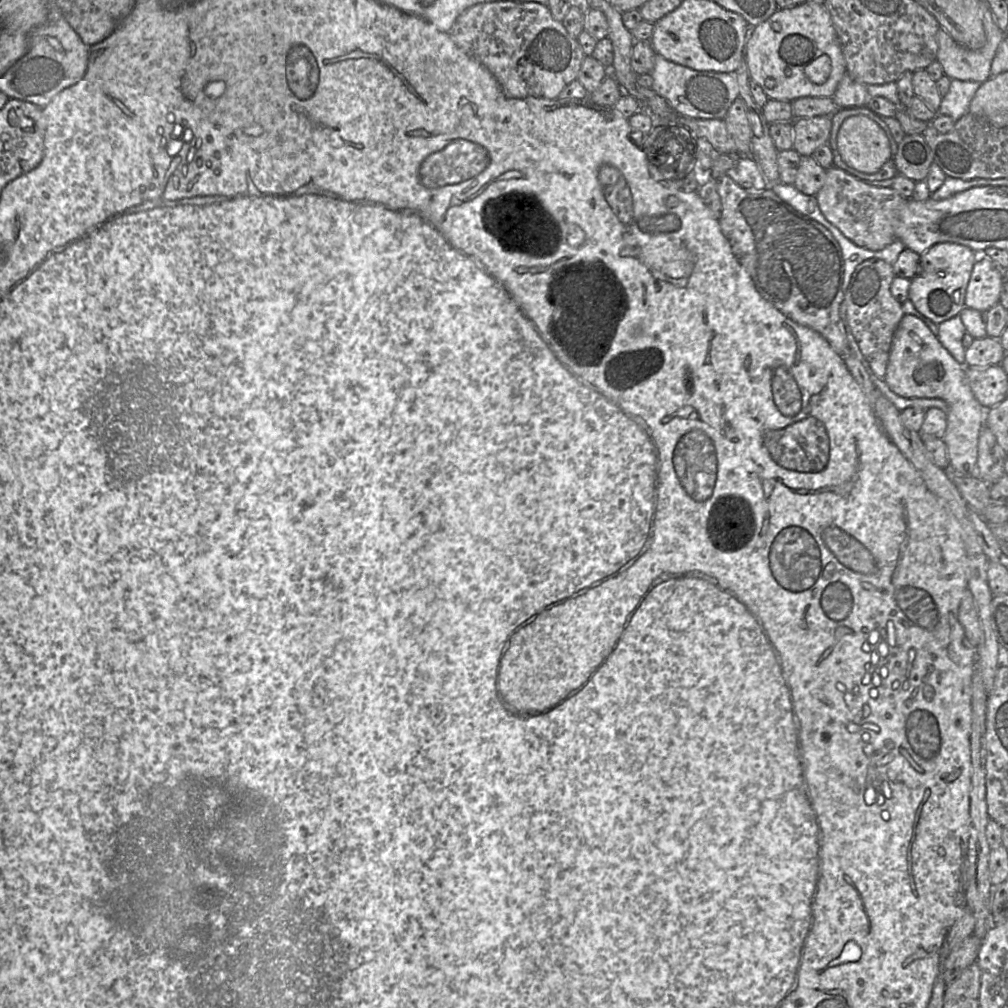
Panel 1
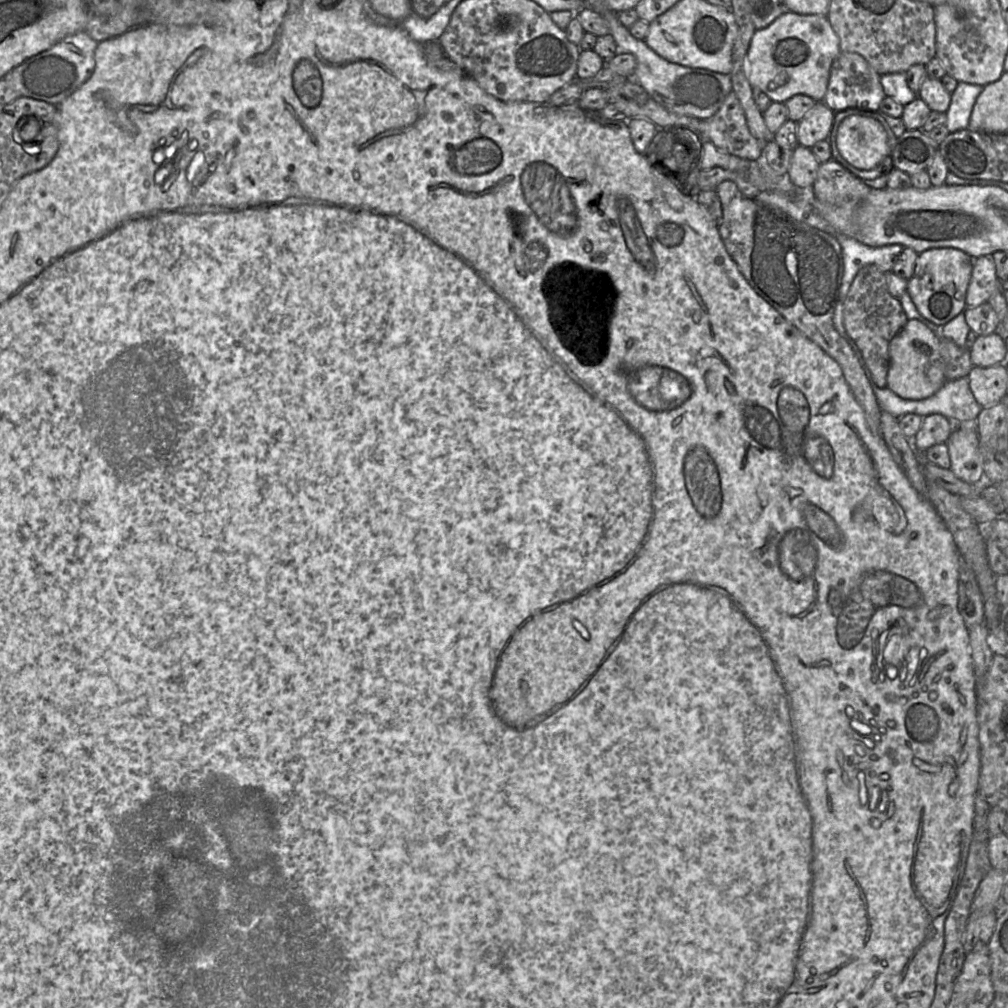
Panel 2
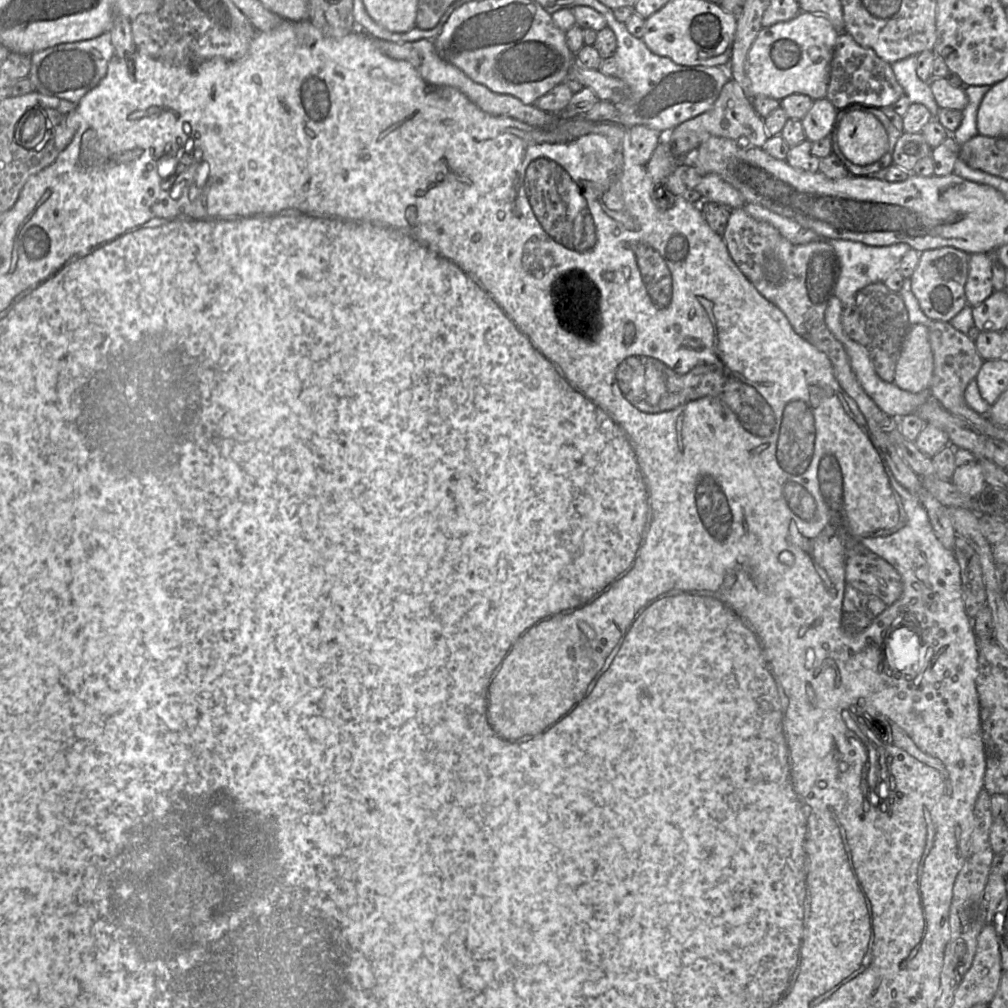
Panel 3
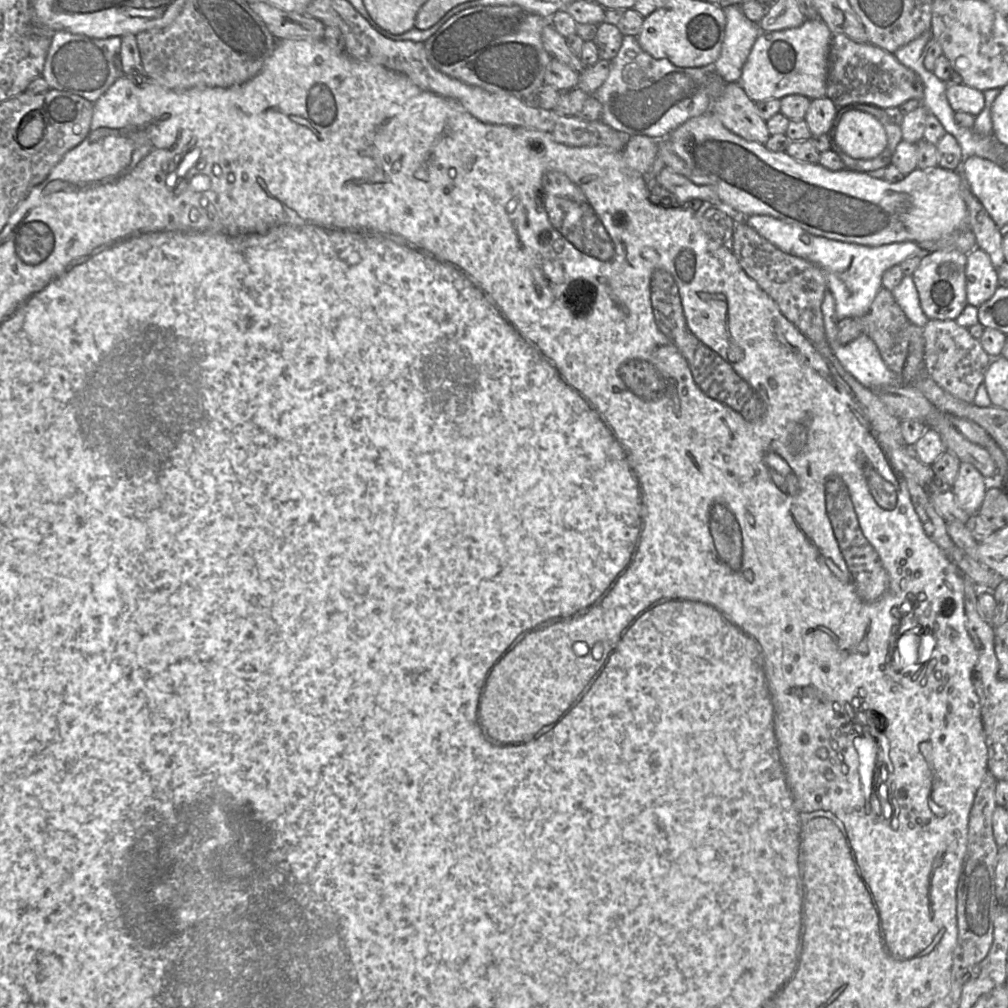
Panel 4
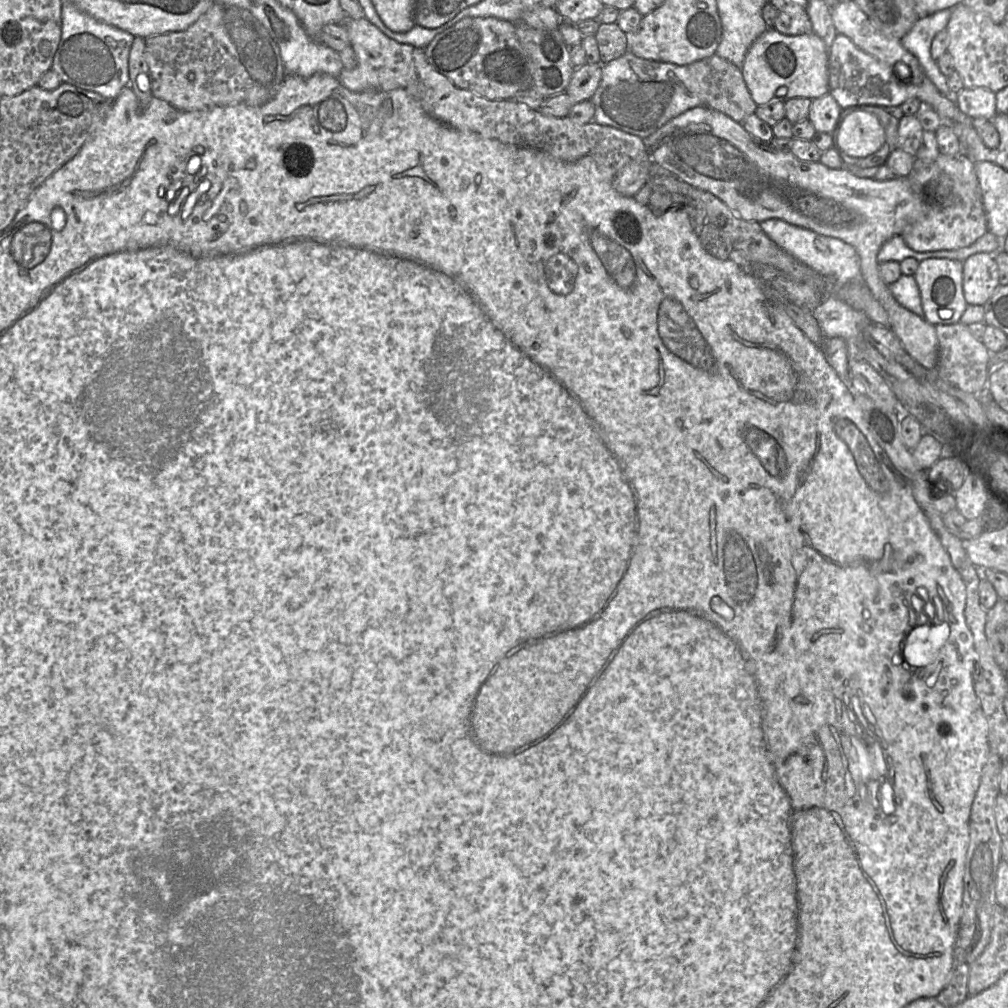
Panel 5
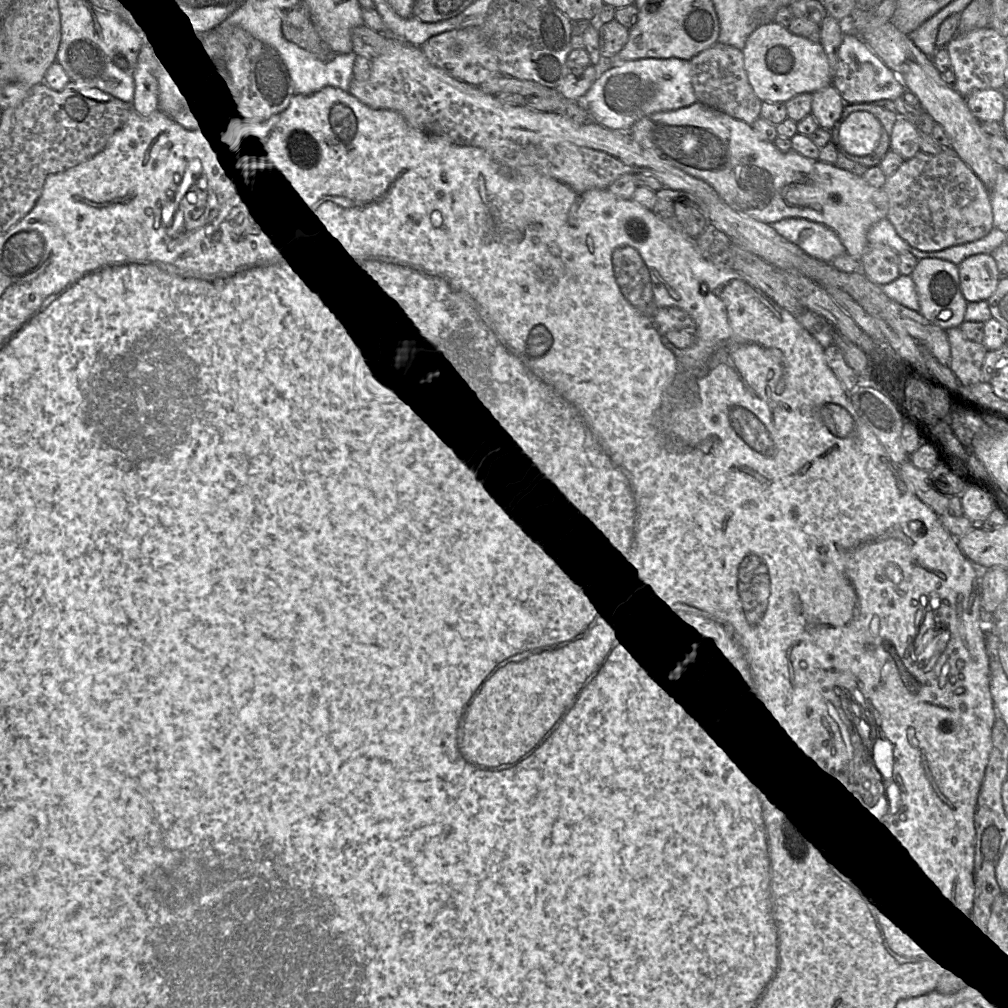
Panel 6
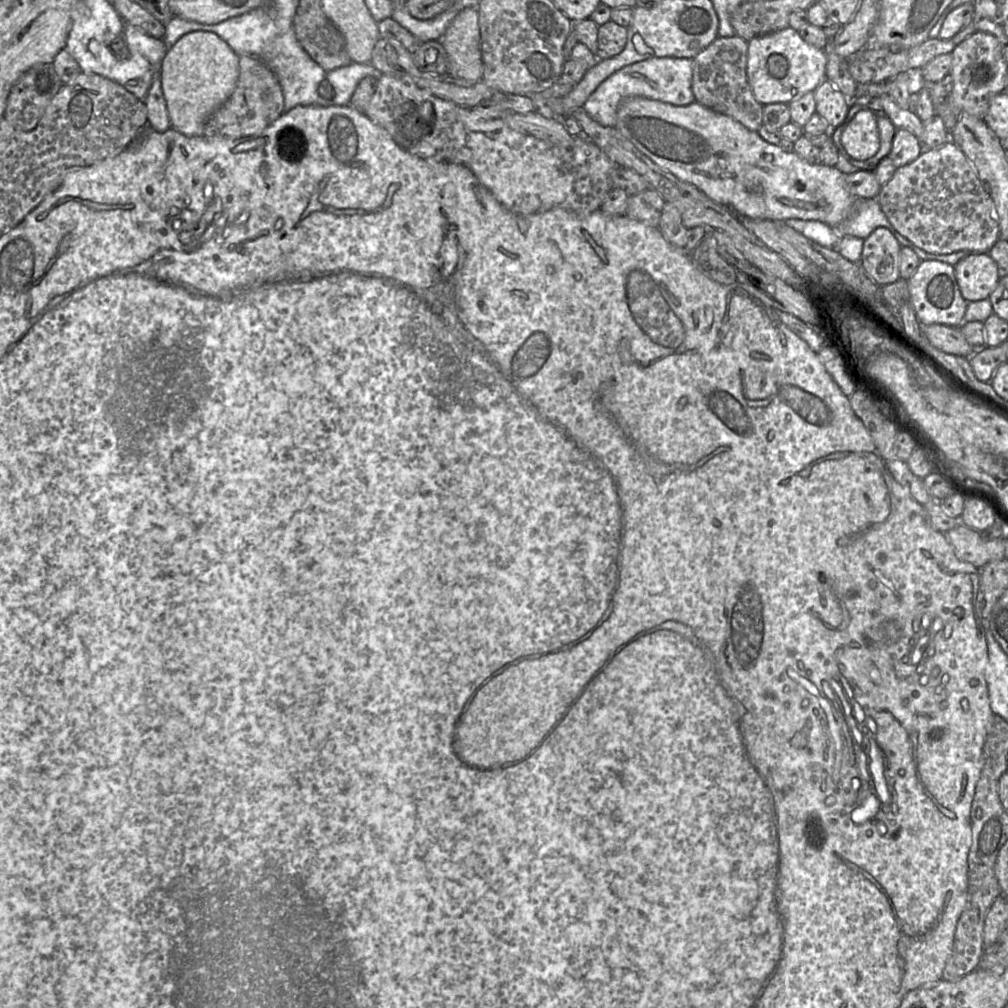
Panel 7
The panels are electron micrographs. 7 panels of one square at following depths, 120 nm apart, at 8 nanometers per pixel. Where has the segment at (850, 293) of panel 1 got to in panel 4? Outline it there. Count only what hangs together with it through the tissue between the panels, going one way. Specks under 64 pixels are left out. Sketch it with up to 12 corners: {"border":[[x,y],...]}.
{"border":[[882,287],[866,314],[838,320],[837,340],[862,334],[888,369],[901,374],[908,319]]}

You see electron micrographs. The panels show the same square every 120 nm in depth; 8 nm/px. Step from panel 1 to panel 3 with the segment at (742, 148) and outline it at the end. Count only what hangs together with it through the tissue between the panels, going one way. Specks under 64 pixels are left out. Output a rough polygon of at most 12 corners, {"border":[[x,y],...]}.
{"border":[[732,78],[668,133],[678,163],[710,136],[762,148],[763,118]]}

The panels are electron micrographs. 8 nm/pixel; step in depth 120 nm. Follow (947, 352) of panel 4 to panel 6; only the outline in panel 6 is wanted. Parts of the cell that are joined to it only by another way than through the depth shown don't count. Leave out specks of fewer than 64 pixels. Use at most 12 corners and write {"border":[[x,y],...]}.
{"border":[[959,327],[946,330],[949,367],[962,386],[981,382],[987,353]]}

